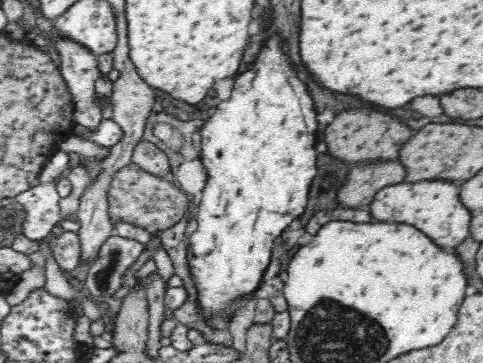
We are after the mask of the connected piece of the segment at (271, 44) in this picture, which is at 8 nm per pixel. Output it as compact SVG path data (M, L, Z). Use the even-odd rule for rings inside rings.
M270 38L266 42L266 46L262 48L260 56L254 62L254 68L239 74L234 81L231 82L231 95L222 101L219 101L215 108L214 114L209 117L205 124L200 128L201 135L200 144L200 161L206 167L206 186L202 190L202 198L199 204L197 215L198 227L188 236L188 252L186 252L188 267L194 279L194 287L196 287L196 297L198 297L198 307L200 313L204 317L206 323L215 323L218 321L220 327L227 326L233 317L233 310L235 306L246 297L250 295L258 295L260 293L260 286L263 284L267 268L271 262L271 252L276 238L280 237L282 232L288 230L290 224L294 222L307 207L309 199L309 190L312 180L316 178L316 130L318 130L318 122L316 122L316 108L314 102L308 94L308 88L304 82L300 82L296 78L294 68L290 66L288 56L284 54L282 46L280 46L282 38Z

